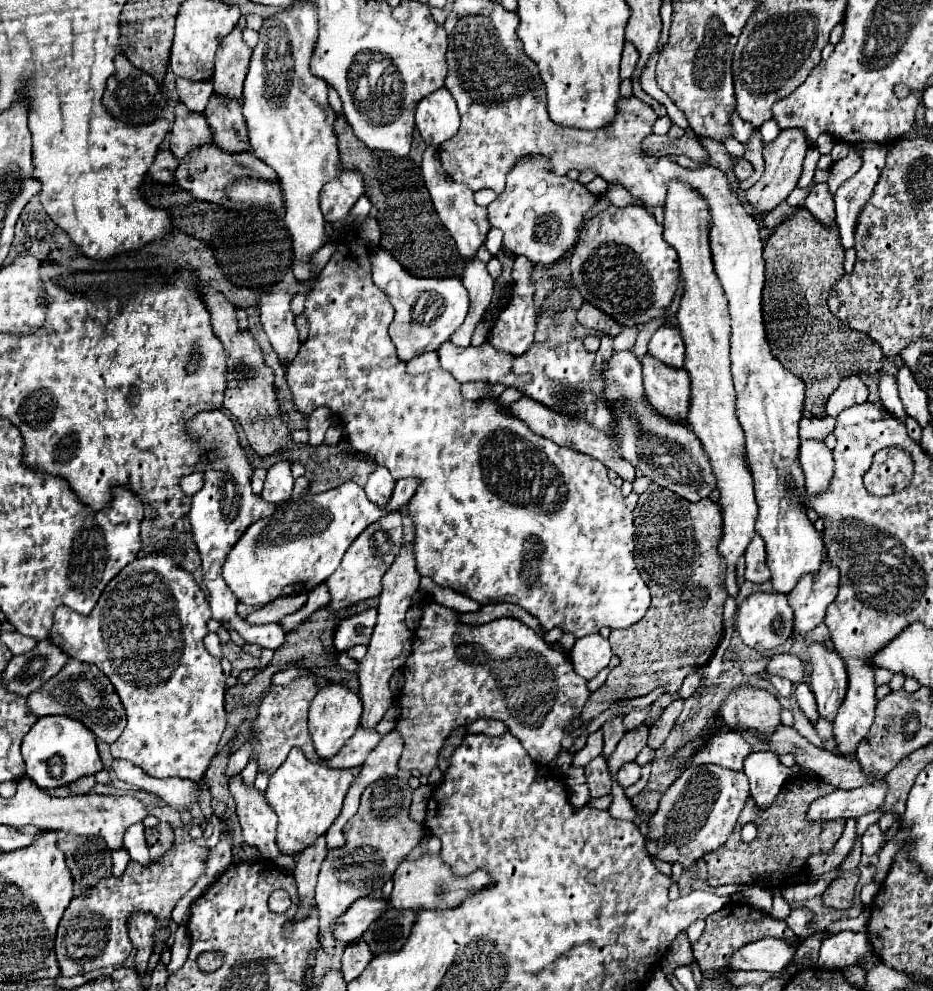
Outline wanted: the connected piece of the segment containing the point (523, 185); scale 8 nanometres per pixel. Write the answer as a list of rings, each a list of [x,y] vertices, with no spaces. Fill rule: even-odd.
[[[546,157],[522,159],[508,173],[504,193],[488,205],[490,225],[504,233],[504,249],[514,255],[528,257],[534,265],[548,265],[562,257],[574,245],[576,229],[584,213],[596,203],[596,195],[588,193],[586,185],[550,173]]]

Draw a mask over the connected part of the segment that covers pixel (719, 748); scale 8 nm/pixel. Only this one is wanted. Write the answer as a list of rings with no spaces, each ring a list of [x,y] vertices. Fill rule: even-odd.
[[[718,731],[710,739],[710,745],[700,749],[694,755],[694,765],[712,763],[726,769],[742,771],[744,759],[752,753],[752,745],[742,739],[740,733],[734,731]]]

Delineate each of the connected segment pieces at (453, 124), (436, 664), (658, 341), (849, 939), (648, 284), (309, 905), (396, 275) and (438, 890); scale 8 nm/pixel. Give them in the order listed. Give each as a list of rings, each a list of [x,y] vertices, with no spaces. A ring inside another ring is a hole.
[[[438,89],[418,103],[416,127],[424,143],[430,147],[438,147],[442,141],[454,137],[460,127],[460,115],[448,89]]]
[[[426,603],[422,611],[424,611],[422,621],[430,617],[430,623],[426,631],[426,623],[422,629],[422,621],[420,621],[418,633],[414,633],[412,655],[404,665],[406,683],[400,693],[402,713],[396,725],[396,731],[404,737],[404,751],[398,761],[398,767],[418,769],[422,775],[428,777],[432,769],[438,767],[438,753],[444,747],[444,741],[452,735],[452,731],[476,719],[504,721],[510,733],[518,737],[522,747],[538,765],[544,767],[550,761],[554,761],[556,755],[560,753],[560,741],[566,737],[564,725],[570,723],[578,713],[582,713],[582,707],[590,697],[586,679],[574,673],[570,659],[562,651],[556,651],[550,645],[546,645],[538,633],[534,633],[530,627],[522,625],[518,619],[512,617],[502,617],[486,625],[470,627],[458,623],[456,613],[438,603]],[[438,617],[454,617],[454,621],[446,621],[438,629],[432,629],[430,625],[434,625]]]
[[[666,325],[660,327],[648,343],[648,355],[652,355],[668,367],[680,369],[684,365],[684,345],[678,329]]]
[[[840,931],[822,941],[818,967],[828,971],[840,971],[843,967],[857,965],[872,949],[866,939],[866,933]]]
[[[614,207],[596,215],[582,231],[572,257],[572,279],[582,299],[608,313],[622,327],[666,317],[678,289],[678,255],[662,239],[662,225],[644,207]]]
[[[318,837],[318,841],[304,849],[304,853],[298,855],[294,879],[298,885],[298,897],[300,897],[300,907],[298,907],[298,917],[306,917],[310,909],[314,909],[314,887],[316,887],[316,877],[320,871],[320,865],[326,857],[326,841],[324,837]]]
[[[378,249],[376,253],[372,253],[370,263],[372,263],[374,283],[388,295],[390,303],[396,309],[394,321],[390,325],[390,339],[392,339],[392,343],[396,347],[396,355],[398,355],[400,361],[408,363],[410,359],[414,359],[414,357],[418,357],[418,355],[422,355],[426,351],[436,351],[438,345],[448,341],[452,337],[452,333],[464,323],[464,317],[468,313],[468,293],[466,293],[466,289],[464,289],[464,285],[462,285],[462,281],[458,277],[454,277],[454,279],[418,279],[418,277],[412,277],[384,249]]]
[[[424,853],[416,861],[402,861],[394,873],[392,907],[394,909],[452,909],[462,905],[468,895],[474,895],[492,885],[492,877],[484,869],[476,869],[466,877],[454,877],[450,865],[446,865],[440,855]]]

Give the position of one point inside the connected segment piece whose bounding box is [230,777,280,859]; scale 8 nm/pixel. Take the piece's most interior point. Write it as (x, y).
(258, 822)

